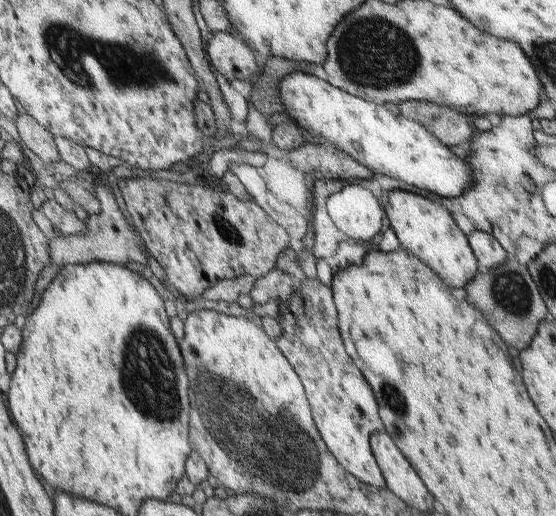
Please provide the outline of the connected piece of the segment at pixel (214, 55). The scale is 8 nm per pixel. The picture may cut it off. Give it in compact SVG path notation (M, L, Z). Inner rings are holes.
M214 32L203 44L209 65L224 79L246 80L256 71L253 51L230 32Z

